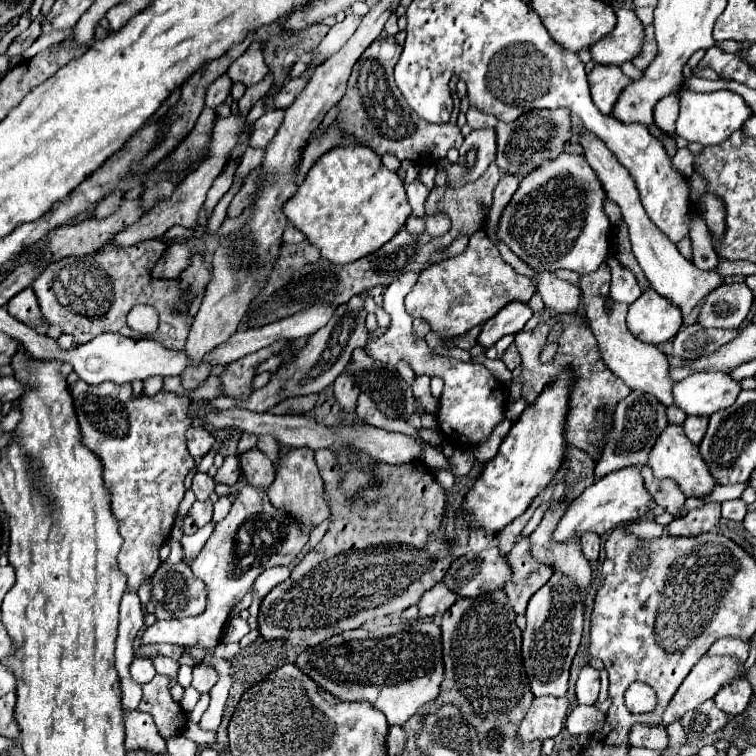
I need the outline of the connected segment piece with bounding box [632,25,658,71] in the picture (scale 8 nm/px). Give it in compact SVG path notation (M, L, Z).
M648 25L644 29L646 37L644 37L644 47L642 47L642 53L632 61L640 71L646 71L648 65L654 61L654 57L658 55L658 45L656 45L656 39L654 39L654 25Z

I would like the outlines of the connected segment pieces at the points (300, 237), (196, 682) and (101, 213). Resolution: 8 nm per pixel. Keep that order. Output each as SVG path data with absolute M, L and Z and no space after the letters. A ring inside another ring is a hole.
M292 223L286 225L284 229L284 237L282 237L286 243L302 243L304 241L304 233L300 233Z
M202 663L194 665L194 673L192 675L194 675L192 687L198 689L200 693L208 693L214 687L214 683L218 681L218 675L214 673L214 669L210 669L210 665L202 665Z
M114 191L112 195L108 195L106 199L102 199L102 201L98 203L98 207L94 209L92 215L94 215L96 219L104 219L104 217L108 217L110 213L114 213L120 203L122 203L122 193L120 193L120 191Z

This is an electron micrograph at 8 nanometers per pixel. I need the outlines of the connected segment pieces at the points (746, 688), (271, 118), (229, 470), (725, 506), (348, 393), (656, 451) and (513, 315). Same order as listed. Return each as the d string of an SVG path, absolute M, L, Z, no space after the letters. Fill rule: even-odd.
M740 677L738 681L722 687L714 695L714 703L718 705L718 709L722 709L724 713L734 717L734 715L740 715L746 711L750 697L752 697L752 687L744 677Z
M268 109L256 123L250 135L250 147L266 147L282 125L284 109Z
M226 457L224 465L218 469L214 481L216 483L226 483L226 485L234 485L240 477L240 469L238 469L238 459L236 457Z
M734 499L734 501L724 501L722 503L722 517L728 521L736 521L742 523L746 517L748 505L742 499Z
M342 373L336 381L334 381L334 395L338 399L338 403L346 409L354 409L356 407L356 399L360 395L360 389L354 381L354 377L350 373Z
M668 425L666 431L660 433L658 443L654 445L654 449L650 453L648 465L652 467L654 477L674 479L678 483L678 487L684 491L686 497L706 497L714 491L714 487L718 487L716 479L712 477L708 465L706 465L706 461L702 459L698 447L690 443L690 439L684 435L684 429L678 427L678 425Z
M510 301L506 307L502 307L490 321L484 323L482 333L478 337L478 343L482 347L492 347L500 337L508 333L518 333L522 327L532 319L530 303L522 301Z

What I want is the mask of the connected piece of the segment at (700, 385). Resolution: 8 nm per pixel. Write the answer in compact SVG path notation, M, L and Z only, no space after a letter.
M696 373L674 385L674 401L686 415L704 415L734 405L740 383L728 373Z

